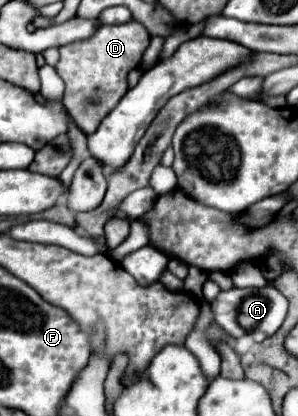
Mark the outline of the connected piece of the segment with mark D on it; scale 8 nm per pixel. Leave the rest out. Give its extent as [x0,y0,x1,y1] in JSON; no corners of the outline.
[56,22,150,134]

